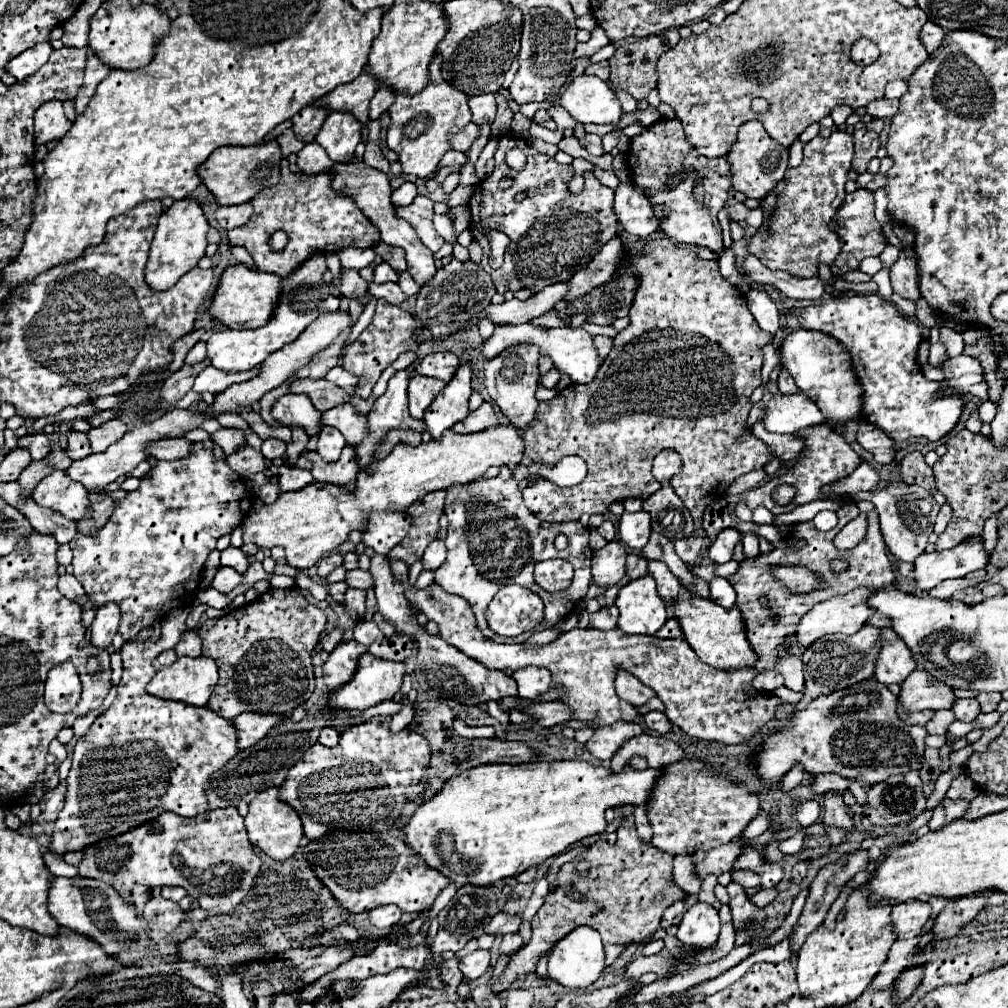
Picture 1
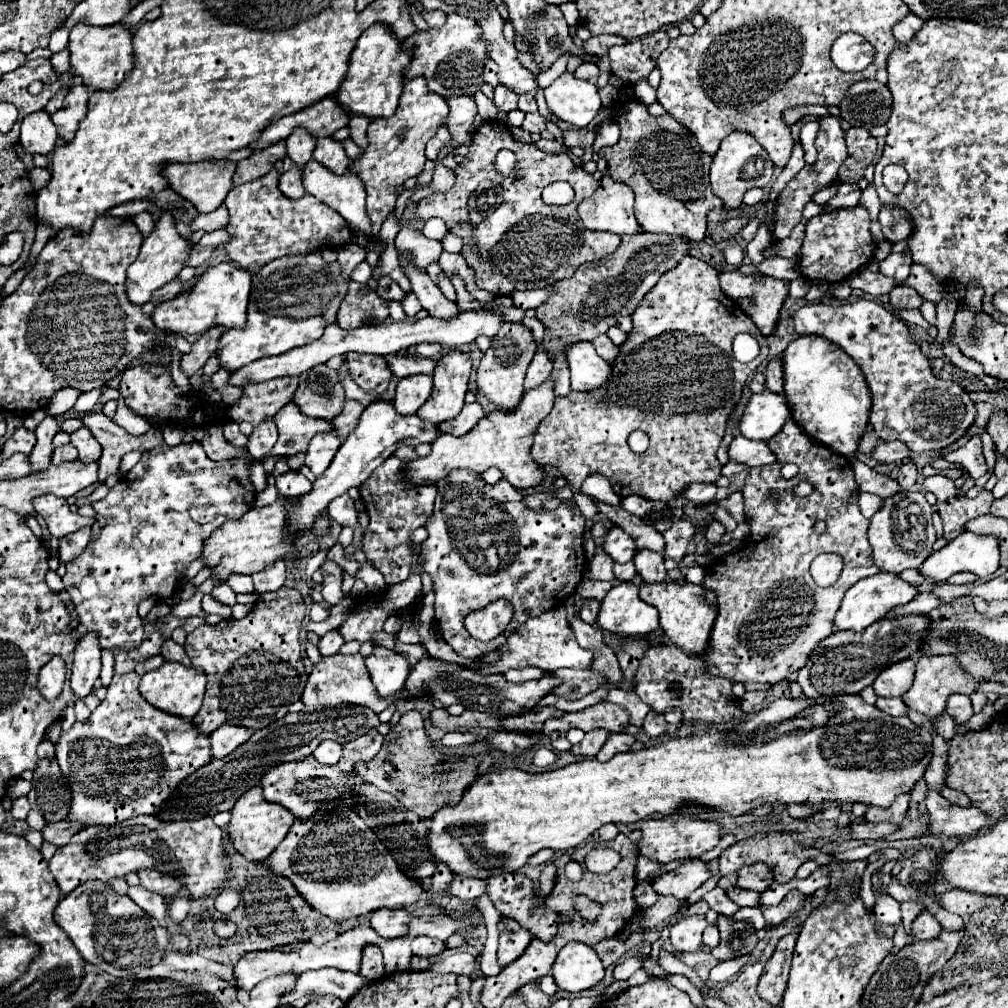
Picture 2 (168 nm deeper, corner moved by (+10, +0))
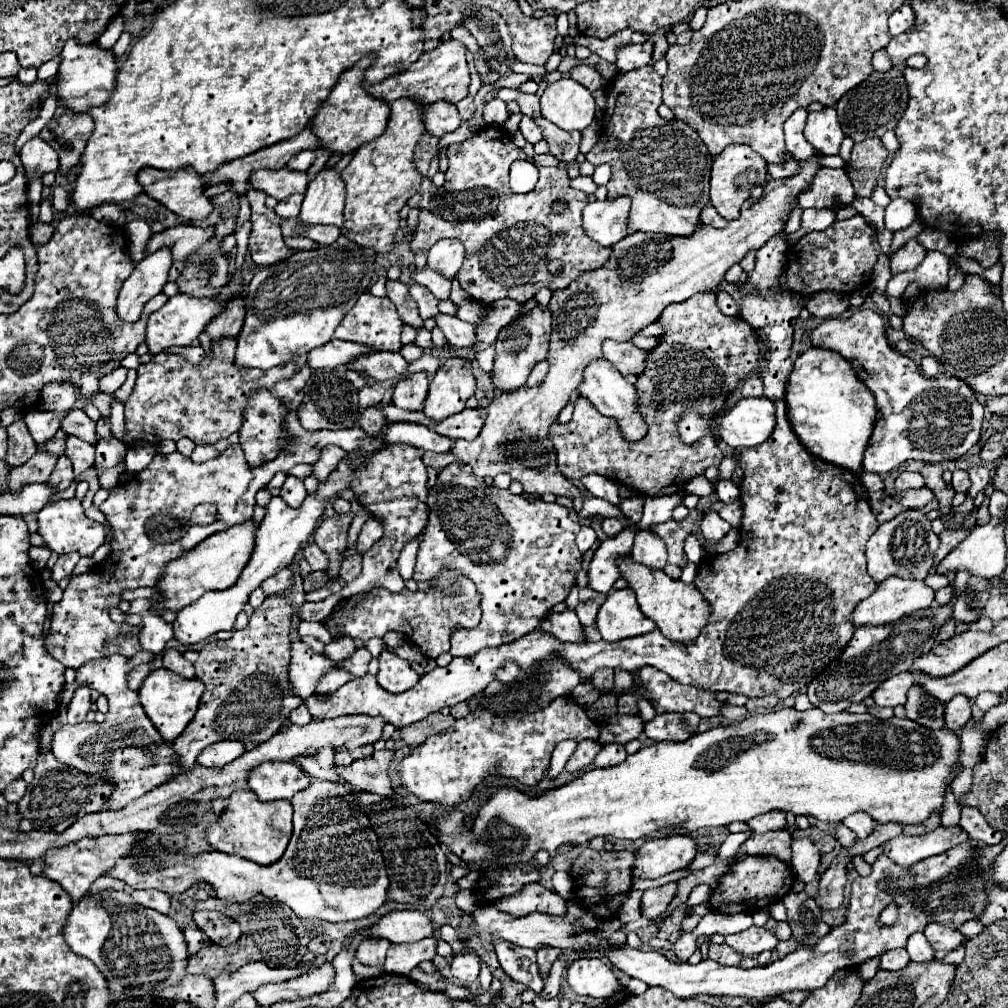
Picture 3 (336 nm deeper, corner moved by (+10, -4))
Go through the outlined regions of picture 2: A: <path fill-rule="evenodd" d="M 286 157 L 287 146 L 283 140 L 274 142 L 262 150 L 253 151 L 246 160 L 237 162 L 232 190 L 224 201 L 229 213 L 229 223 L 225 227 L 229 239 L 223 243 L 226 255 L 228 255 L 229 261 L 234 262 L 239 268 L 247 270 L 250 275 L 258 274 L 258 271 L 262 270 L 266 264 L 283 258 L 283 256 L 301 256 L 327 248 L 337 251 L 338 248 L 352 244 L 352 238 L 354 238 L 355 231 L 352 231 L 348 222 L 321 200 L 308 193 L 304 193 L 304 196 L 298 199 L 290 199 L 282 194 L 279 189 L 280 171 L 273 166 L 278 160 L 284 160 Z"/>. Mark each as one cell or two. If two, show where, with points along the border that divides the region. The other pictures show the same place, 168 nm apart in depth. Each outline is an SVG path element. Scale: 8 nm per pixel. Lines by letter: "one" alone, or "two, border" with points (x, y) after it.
A: two, border (273, 167), (256, 179), (233, 186)

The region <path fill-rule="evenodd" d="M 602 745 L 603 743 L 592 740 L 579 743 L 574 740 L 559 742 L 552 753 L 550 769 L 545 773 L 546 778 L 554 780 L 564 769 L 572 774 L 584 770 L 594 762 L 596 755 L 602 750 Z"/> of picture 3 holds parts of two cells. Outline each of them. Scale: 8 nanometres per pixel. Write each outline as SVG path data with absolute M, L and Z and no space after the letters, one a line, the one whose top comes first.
M563 740L557 744L552 753L550 769L545 773L548 780L554 780L560 776L573 752L576 751L576 747L578 747L578 742L574 740Z
M584 740L578 743L576 751L573 752L572 757L568 760L565 770L572 774L580 770L584 770L594 762L596 755L602 750L603 743L592 740Z

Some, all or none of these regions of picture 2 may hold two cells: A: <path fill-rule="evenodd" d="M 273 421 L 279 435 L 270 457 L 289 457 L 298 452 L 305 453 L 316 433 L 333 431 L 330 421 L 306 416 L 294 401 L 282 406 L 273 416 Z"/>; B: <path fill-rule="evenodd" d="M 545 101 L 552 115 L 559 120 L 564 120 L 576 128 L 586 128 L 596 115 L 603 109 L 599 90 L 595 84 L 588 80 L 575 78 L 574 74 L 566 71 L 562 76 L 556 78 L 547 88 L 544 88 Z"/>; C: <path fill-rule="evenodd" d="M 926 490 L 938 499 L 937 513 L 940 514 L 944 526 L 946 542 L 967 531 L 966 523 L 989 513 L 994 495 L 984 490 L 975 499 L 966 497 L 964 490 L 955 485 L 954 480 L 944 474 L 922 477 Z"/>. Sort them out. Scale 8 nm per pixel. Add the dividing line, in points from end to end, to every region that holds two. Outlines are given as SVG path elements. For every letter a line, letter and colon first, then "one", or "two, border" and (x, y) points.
A: one
B: one
C: one

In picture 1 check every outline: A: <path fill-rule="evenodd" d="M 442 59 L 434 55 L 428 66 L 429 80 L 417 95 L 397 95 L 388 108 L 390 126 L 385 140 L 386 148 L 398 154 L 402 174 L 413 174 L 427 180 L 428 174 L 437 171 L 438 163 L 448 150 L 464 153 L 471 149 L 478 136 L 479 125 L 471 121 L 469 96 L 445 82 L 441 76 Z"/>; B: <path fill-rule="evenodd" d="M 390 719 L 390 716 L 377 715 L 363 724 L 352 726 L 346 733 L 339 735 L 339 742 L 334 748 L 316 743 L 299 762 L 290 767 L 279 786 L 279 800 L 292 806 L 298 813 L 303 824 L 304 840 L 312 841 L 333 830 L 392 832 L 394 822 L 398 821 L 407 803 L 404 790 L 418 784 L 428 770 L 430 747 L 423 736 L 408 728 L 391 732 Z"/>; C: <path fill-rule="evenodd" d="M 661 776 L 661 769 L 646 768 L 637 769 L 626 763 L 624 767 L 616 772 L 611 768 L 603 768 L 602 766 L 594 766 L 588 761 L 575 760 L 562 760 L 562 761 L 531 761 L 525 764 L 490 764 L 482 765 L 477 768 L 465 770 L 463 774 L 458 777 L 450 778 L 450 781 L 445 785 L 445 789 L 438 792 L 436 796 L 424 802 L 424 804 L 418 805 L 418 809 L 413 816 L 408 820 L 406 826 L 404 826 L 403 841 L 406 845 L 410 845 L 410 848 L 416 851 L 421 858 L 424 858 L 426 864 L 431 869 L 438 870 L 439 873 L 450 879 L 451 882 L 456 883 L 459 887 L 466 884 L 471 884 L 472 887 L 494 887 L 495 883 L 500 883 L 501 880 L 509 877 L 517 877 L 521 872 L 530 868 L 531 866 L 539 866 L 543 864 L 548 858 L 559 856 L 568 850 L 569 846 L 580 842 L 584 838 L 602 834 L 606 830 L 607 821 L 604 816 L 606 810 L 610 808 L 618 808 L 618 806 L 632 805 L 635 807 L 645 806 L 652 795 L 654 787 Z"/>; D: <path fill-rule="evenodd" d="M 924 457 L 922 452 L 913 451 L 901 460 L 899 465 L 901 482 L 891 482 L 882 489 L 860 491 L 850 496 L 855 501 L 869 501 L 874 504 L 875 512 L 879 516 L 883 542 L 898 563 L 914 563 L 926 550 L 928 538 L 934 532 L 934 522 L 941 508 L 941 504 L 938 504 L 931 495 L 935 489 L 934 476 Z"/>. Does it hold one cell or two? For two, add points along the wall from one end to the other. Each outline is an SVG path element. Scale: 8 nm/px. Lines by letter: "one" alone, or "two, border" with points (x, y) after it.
A: two, border (471, 121), (466, 123), (449, 140), (448, 144), (451, 148)
B: one
C: one
D: two, border (902, 481), (919, 485), (931, 493)

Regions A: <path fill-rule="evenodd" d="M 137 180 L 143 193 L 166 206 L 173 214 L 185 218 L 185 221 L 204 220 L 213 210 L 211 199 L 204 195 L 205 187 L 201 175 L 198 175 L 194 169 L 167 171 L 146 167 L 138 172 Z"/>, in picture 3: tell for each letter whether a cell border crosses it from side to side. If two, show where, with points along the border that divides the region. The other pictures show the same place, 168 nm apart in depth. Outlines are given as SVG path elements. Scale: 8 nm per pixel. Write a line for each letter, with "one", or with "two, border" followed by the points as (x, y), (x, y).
A: one

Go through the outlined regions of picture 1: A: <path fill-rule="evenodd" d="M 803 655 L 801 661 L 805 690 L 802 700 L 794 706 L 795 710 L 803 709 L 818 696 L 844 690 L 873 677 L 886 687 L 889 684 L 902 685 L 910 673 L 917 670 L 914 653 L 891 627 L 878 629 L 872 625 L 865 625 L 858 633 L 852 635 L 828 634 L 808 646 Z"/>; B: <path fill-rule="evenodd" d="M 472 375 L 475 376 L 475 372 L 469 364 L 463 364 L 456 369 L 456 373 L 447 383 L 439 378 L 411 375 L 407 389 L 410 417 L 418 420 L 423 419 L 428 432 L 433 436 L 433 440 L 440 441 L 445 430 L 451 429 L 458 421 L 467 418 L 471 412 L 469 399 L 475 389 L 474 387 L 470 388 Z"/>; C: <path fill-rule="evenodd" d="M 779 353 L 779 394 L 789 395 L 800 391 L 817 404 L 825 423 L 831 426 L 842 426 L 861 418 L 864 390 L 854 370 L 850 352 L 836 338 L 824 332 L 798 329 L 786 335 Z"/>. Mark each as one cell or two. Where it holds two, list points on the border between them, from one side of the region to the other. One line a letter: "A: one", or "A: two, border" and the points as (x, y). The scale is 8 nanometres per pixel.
A: two, border (881, 629), (881, 650), (876, 660), (875, 676)
B: two, border (446, 383), (425, 409), (423, 418)
C: two, border (781, 367), (789, 373), (799, 390)

